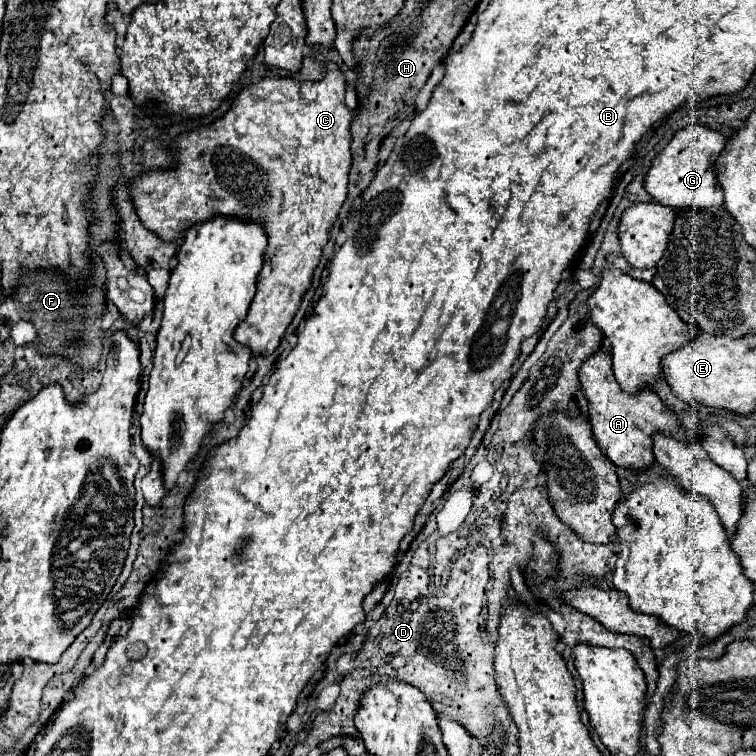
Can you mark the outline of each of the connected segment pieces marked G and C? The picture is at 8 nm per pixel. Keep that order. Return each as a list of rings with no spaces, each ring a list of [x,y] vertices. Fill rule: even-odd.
[[[692,124],[688,128],[682,128],[674,134],[674,138],[668,142],[668,146],[656,154],[652,160],[652,166],[644,178],[644,188],[646,192],[660,202],[662,206],[670,208],[686,208],[686,206],[696,206],[696,208],[710,208],[710,206],[720,206],[722,204],[722,188],[716,180],[714,172],[714,162],[718,154],[724,148],[726,138],[702,124]]]
[[[330,62],[328,72],[314,82],[298,82],[288,76],[266,74],[260,82],[242,88],[234,96],[230,110],[220,120],[204,126],[202,132],[182,132],[172,142],[172,152],[178,158],[174,168],[152,168],[142,176],[136,176],[130,184],[130,200],[138,218],[162,240],[174,240],[178,232],[184,232],[196,222],[204,222],[216,214],[262,220],[266,224],[268,248],[264,268],[258,276],[258,290],[248,316],[234,332],[234,340],[250,348],[252,354],[266,356],[278,348],[282,334],[292,322],[300,308],[300,300],[312,282],[312,272],[320,262],[322,246],[328,242],[328,230],[346,200],[348,170],[352,164],[352,112],[344,102],[344,92],[346,82],[334,62]],[[250,180],[260,182],[250,190]]]

